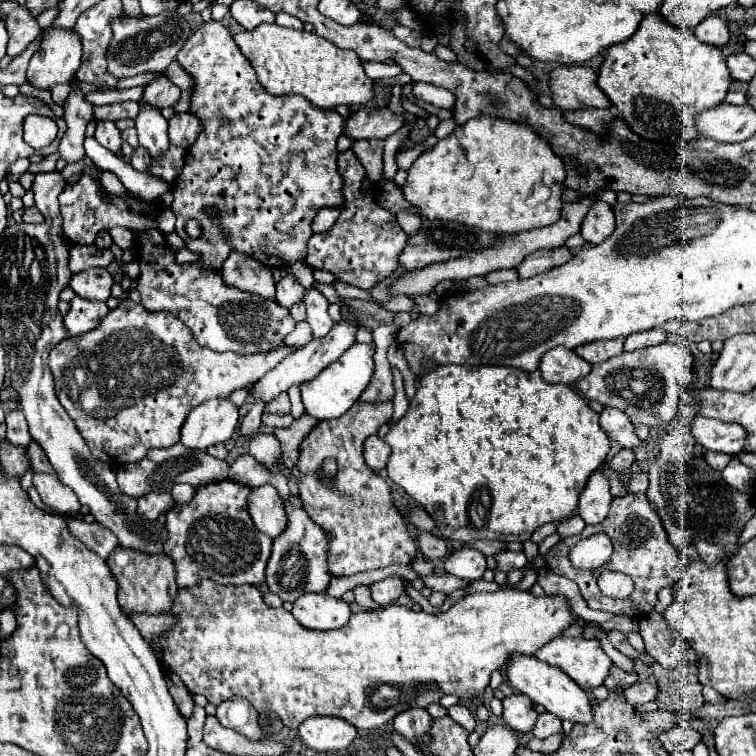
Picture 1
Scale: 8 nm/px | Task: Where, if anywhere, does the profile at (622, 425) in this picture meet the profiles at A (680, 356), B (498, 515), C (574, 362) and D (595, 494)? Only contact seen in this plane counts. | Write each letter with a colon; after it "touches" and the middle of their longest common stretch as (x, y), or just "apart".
A: touches (623, 412)
B: touches (602, 428)
C: apart
D: apart

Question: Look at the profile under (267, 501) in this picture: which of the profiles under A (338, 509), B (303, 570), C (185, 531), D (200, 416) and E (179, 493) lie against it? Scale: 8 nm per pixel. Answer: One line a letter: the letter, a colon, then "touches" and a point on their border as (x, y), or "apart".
A: apart
B: touches (286, 520)
C: touches (252, 520)
D: apart
E: apart

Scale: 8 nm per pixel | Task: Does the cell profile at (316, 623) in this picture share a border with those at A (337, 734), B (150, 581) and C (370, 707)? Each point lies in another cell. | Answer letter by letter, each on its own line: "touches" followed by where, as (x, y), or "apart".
A: apart
B: apart
C: touches (318, 630)

